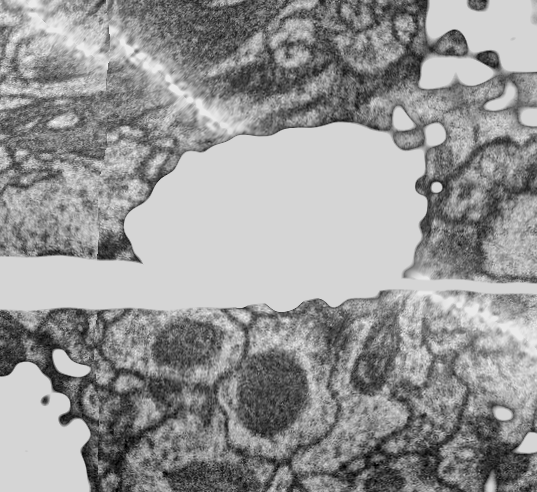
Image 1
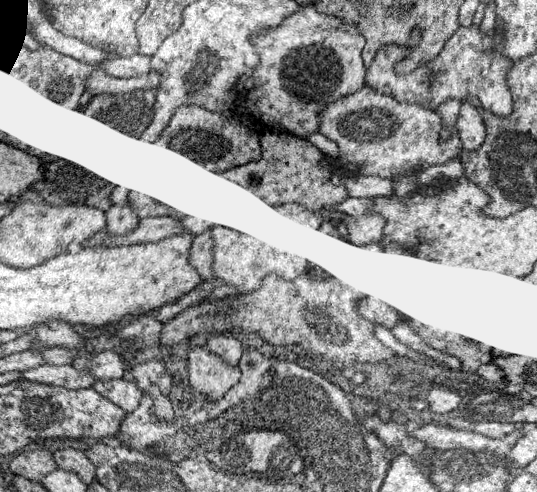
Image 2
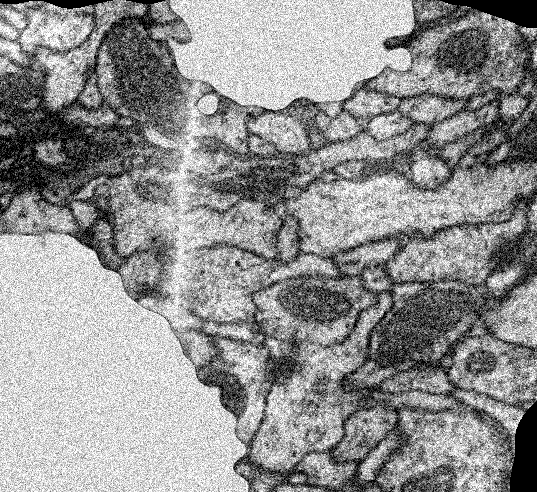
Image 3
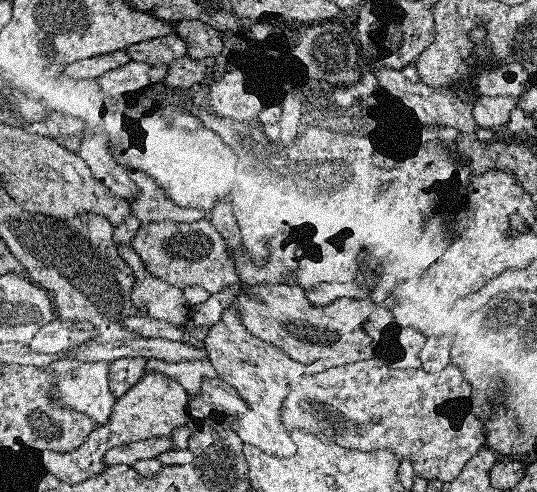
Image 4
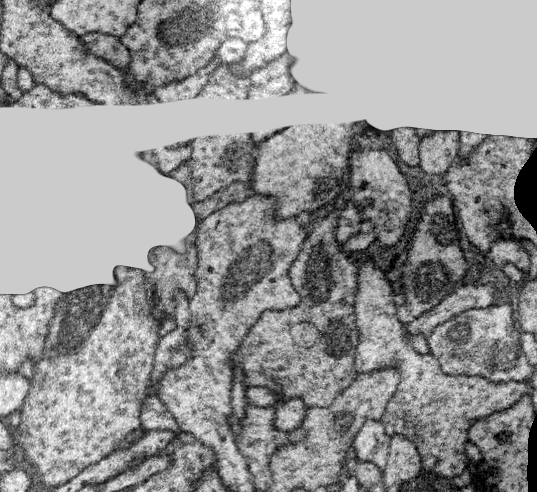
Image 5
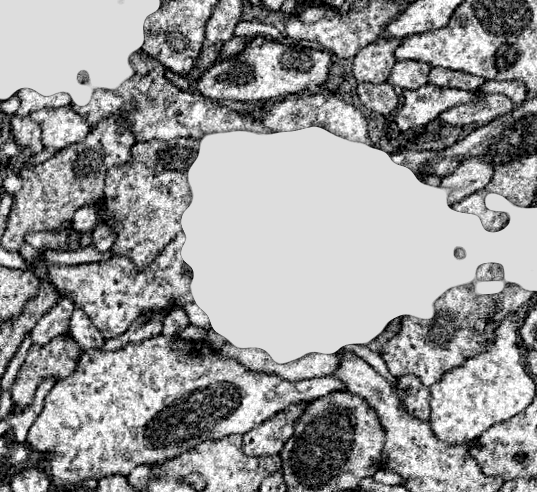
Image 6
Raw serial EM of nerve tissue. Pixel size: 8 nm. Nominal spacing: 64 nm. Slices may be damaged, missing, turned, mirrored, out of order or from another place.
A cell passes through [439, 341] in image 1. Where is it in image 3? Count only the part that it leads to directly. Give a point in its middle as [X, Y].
[424, 379]

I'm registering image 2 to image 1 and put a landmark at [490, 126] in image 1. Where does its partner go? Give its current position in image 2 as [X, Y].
[27, 280]

